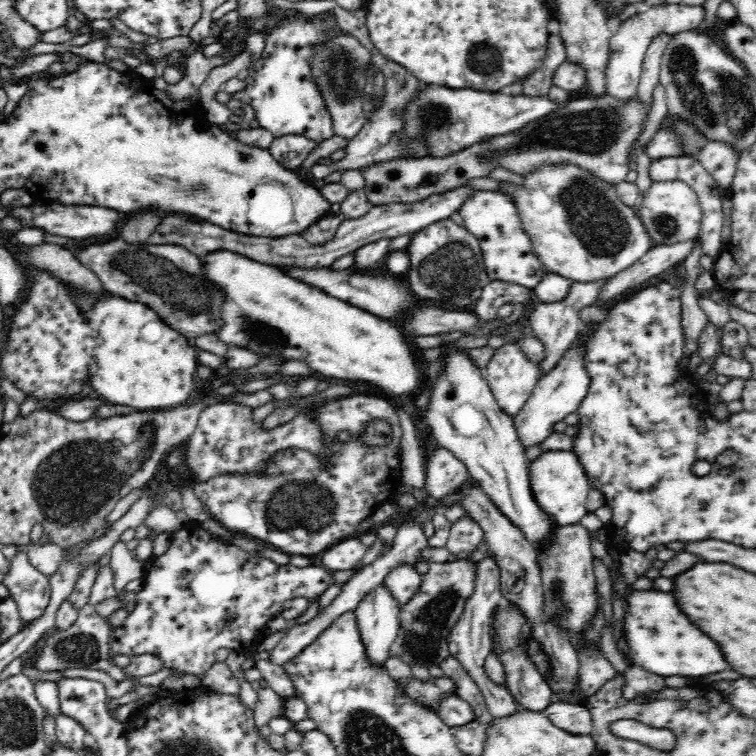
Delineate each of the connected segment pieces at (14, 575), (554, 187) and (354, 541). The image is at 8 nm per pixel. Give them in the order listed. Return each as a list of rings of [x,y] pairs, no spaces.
[[[18,546],[19,549],[9,564],[9,571],[4,575],[3,584],[10,590],[10,595],[16,602],[21,620],[28,624],[37,620],[46,612],[46,608],[50,604],[51,587],[49,580],[29,563],[24,547]]]
[[[576,165],[541,167],[524,177],[521,185],[503,182],[498,191],[514,199],[525,232],[533,241],[534,253],[544,263],[546,270],[568,277],[573,282],[612,279],[654,247],[637,211],[618,198],[615,185],[592,177]]]
[[[357,535],[348,537],[323,551],[322,564],[331,572],[353,569],[362,560],[366,548]]]

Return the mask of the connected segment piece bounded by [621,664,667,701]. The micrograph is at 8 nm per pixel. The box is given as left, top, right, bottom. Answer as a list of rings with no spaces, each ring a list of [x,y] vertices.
[[[636,664],[629,666],[621,676],[625,679],[622,698],[626,701],[634,700],[638,694],[646,695],[658,689],[667,688],[664,682],[665,678],[658,676],[658,674],[652,674],[642,667],[638,668]]]

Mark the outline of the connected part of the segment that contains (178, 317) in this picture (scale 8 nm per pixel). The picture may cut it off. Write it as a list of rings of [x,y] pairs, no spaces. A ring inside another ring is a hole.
[[[116,235],[89,246],[80,242],[75,250],[79,250],[76,259],[96,273],[109,294],[149,306],[170,328],[190,341],[222,328],[224,319],[220,317],[220,308],[226,293],[204,275],[204,262],[190,250],[174,244],[130,245]]]

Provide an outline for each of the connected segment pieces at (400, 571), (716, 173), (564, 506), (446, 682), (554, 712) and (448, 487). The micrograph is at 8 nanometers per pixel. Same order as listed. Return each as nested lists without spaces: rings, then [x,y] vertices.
[[[408,563],[390,570],[383,584],[398,600],[402,609],[418,593],[422,580],[423,576],[416,571],[414,564]]]
[[[709,140],[708,144],[696,154],[696,159],[722,189],[730,188],[739,160],[734,147],[730,144]]]
[[[542,451],[536,460],[529,463],[528,470],[532,496],[556,526],[578,524],[582,516],[589,512],[586,509],[586,497],[591,486],[574,451]]]
[[[448,676],[430,677],[425,682],[411,677],[409,681],[398,681],[398,685],[404,688],[405,692],[412,700],[422,703],[422,708],[437,714],[438,704],[442,702],[442,698],[446,698],[448,694],[457,694],[456,683]]]
[[[553,700],[544,711],[552,725],[574,735],[590,735],[593,729],[591,713],[583,704],[568,704]]]
[[[438,447],[426,459],[425,488],[434,499],[452,494],[470,476],[466,465],[452,452]]]

